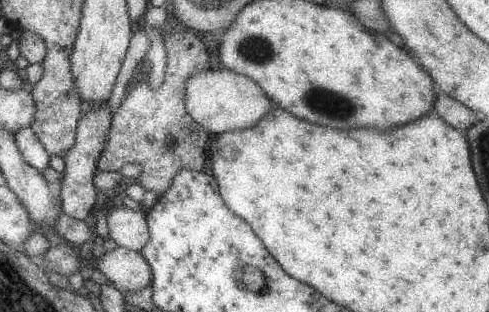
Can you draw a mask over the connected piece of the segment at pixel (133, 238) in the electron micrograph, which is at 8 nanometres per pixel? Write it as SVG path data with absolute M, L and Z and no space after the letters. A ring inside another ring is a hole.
M117 202L106 216L108 237L116 245L140 252L148 243L148 228L145 213L123 208Z

